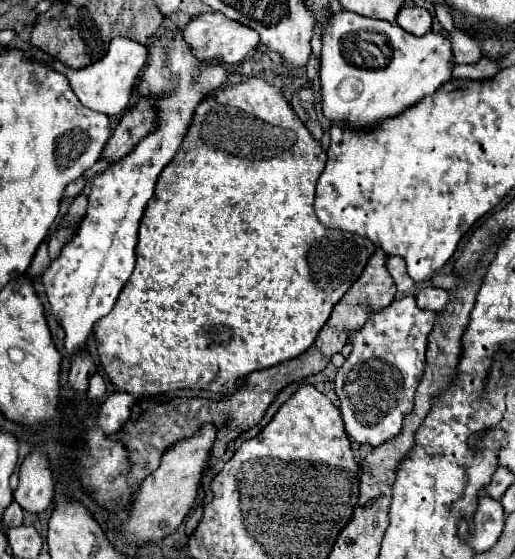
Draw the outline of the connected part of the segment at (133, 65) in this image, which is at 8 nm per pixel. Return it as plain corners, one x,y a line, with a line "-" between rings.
114,38
110,42
110,48
106,52
106,56
86,68
80,68
80,70
74,70
74,68
68,68
64,66
62,62
58,60
44,61
35,59
37,62
45,63
52,68
56,68
56,71
62,72
68,76
70,80
70,86
74,90
74,94
78,96
78,100
88,106
90,110
98,110
98,112
104,112
108,116
116,116
120,114
128,100
130,100
130,94
132,94
132,88
136,86
138,82
138,76
140,76
140,70
144,68
146,64
146,46
130,40
130,38

